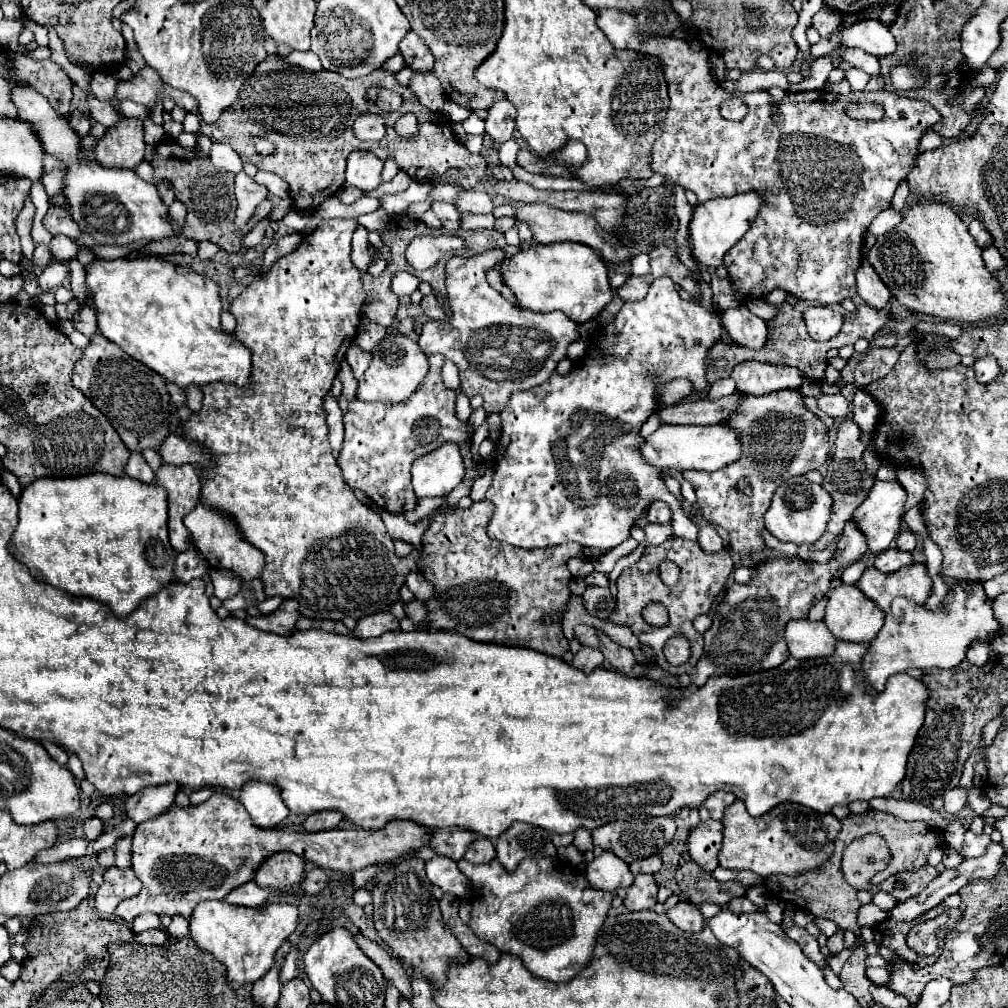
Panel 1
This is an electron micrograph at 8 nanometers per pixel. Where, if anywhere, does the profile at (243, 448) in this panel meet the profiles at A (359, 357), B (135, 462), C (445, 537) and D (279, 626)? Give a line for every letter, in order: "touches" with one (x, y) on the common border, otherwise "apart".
A: touches (346, 351)
B: apart
C: touches (419, 559)
D: touches (297, 604)

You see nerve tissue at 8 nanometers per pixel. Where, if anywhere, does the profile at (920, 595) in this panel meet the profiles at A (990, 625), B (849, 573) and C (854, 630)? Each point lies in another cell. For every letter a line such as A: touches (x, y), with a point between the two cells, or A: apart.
A: touches (906, 598)
B: touches (861, 576)
C: touches (870, 599)

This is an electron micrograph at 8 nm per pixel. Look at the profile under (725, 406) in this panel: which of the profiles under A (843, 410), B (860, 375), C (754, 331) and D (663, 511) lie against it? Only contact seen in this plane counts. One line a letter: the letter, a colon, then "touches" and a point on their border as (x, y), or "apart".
A: apart
B: apart
C: apart
D: apart

